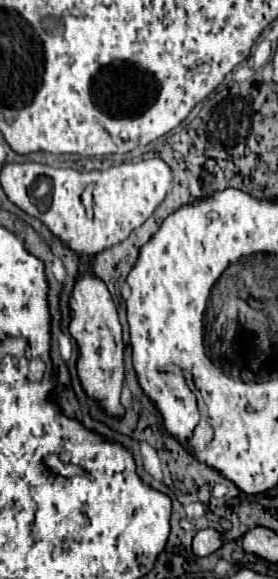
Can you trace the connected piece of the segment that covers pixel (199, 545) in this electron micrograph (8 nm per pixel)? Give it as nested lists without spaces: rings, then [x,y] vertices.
[[[212,528],[200,529],[192,541],[192,551],[196,557],[206,557],[218,547],[222,547],[222,539],[220,533],[216,533]]]

